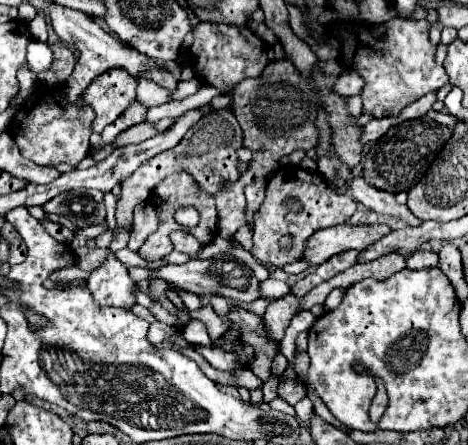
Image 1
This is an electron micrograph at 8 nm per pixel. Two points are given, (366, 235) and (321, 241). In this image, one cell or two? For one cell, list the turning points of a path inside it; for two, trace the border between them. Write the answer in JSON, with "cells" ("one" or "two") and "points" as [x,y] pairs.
{"cells":"one","points":[[344,240]]}

